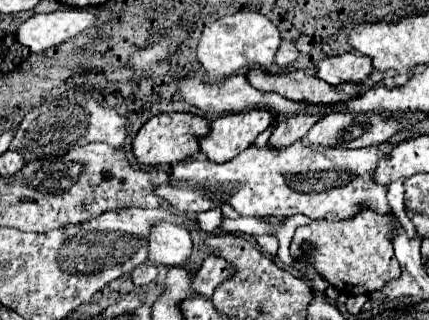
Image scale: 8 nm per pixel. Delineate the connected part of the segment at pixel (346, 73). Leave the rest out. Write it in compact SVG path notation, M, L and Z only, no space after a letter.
M355 52L325 58L315 68L317 68L315 74L333 86L343 82L355 82L355 84L367 82L367 78L373 72L371 58L355 56Z

